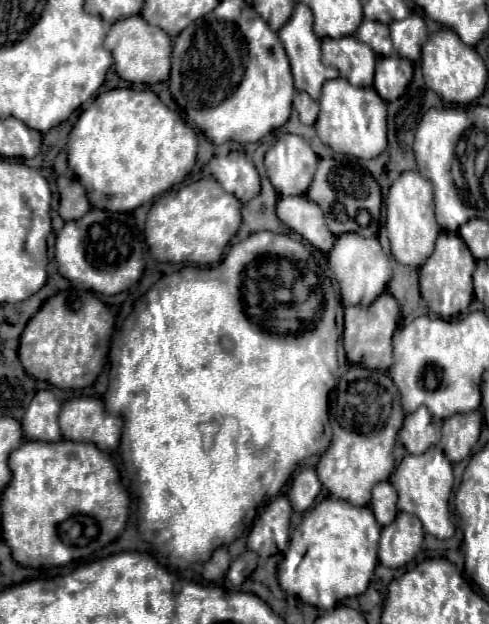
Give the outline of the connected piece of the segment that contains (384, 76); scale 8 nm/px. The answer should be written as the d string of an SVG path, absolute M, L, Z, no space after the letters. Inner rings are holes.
M397 54L379 58L375 68L375 90L385 102L397 100L413 78L413 62Z

